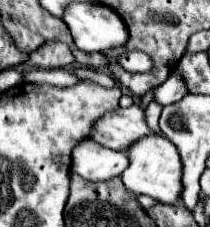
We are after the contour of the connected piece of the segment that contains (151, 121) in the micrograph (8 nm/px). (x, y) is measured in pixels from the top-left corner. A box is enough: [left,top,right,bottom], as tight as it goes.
[146,101,162,135]

